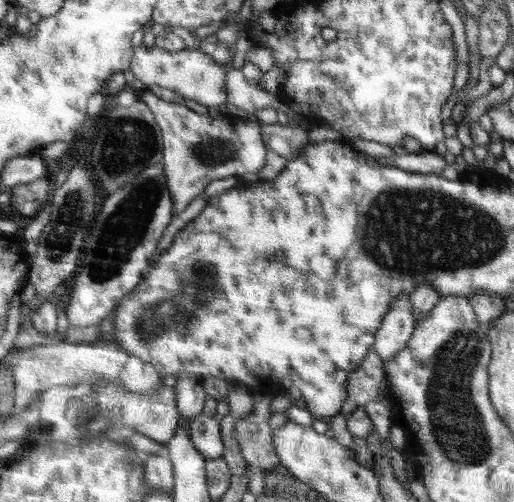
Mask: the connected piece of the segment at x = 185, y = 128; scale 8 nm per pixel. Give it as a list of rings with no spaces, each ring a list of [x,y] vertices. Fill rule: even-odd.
[[[151,90],[141,91],[139,94],[141,102],[149,106],[153,112],[157,124],[162,130],[162,148],[163,148],[163,170],[165,170],[165,180],[169,186],[169,196],[171,196],[171,206],[173,214],[181,214],[187,205],[194,199],[197,199],[207,184],[213,180],[222,178],[240,177],[247,172],[257,173],[260,168],[266,164],[266,155],[271,149],[267,149],[261,141],[261,126],[258,122],[243,121],[234,119],[230,124],[215,124],[212,118],[203,118],[201,114],[189,109],[185,104],[179,102],[167,102],[157,97]]]

